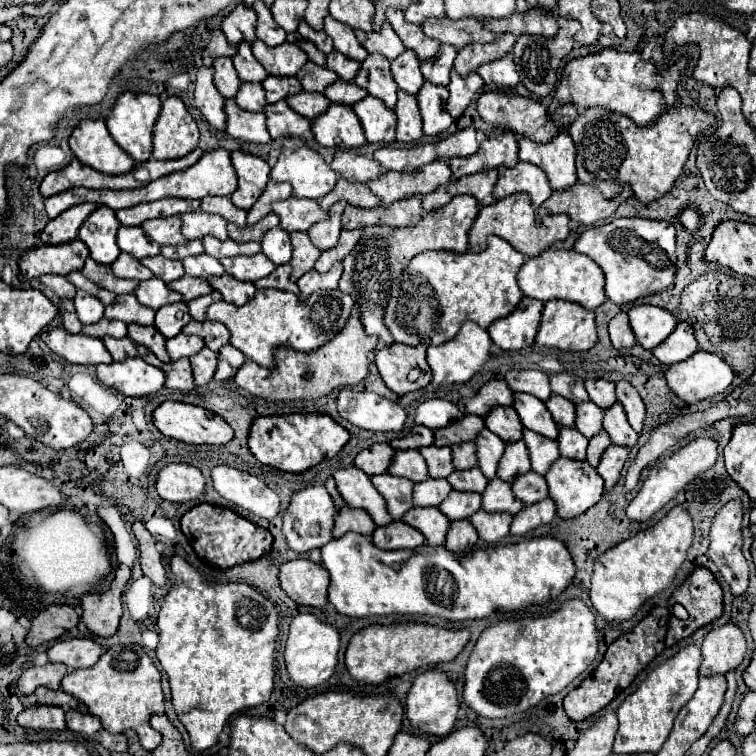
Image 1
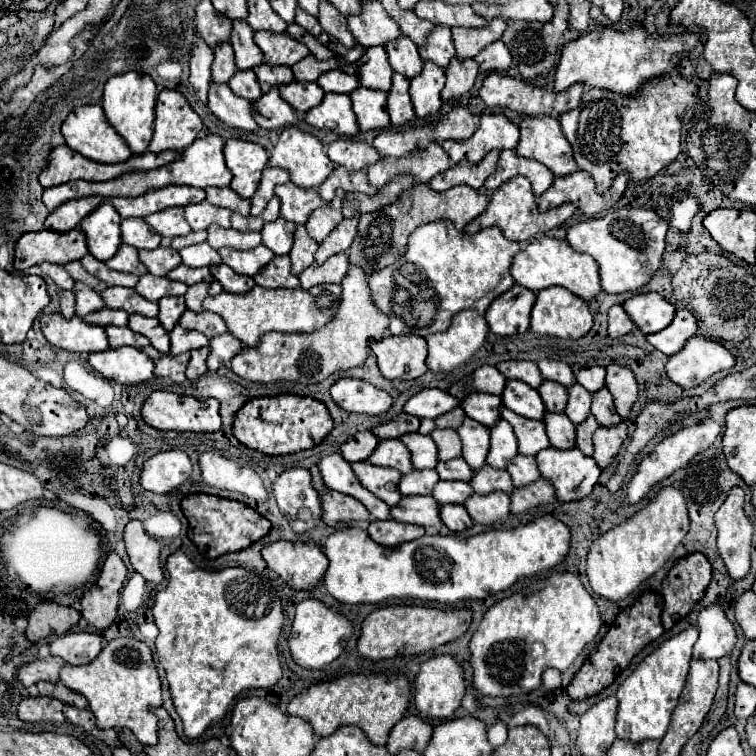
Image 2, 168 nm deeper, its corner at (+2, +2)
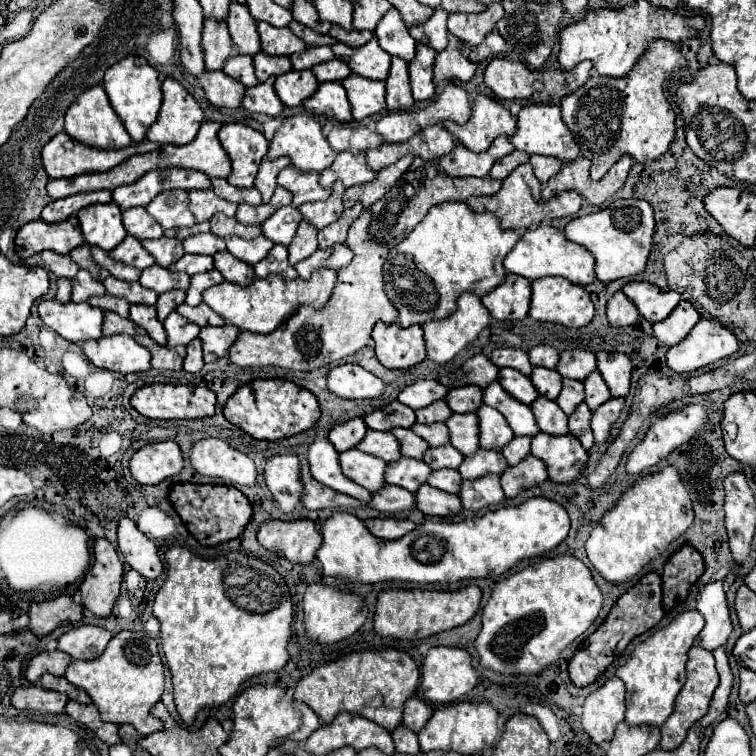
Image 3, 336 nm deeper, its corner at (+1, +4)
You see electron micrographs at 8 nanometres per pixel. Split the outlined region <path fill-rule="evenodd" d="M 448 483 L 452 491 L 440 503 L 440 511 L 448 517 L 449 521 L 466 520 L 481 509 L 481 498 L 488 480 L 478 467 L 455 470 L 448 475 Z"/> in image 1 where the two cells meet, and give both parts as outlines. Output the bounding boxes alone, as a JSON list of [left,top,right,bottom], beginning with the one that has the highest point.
[[447,467,489,493],[440,489,481,521]]

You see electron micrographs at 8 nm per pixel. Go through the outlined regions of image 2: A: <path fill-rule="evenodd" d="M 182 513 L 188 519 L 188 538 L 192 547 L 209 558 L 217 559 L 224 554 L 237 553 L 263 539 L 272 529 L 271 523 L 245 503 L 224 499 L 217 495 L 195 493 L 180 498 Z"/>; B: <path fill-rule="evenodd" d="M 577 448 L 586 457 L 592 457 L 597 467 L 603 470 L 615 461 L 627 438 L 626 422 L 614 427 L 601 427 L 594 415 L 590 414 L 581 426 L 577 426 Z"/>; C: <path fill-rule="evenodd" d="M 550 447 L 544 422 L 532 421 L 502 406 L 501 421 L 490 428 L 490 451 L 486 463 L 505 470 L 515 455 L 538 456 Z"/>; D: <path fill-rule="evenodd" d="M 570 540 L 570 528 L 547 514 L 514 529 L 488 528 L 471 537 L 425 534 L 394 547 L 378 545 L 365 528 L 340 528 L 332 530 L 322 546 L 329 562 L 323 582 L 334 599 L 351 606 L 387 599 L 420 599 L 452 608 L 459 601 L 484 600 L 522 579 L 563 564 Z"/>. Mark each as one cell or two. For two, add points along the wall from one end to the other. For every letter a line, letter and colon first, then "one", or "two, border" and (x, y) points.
A: one
B: two, border (600, 426), (592, 435), (594, 450), (591, 455)
C: two, border (501, 419), (503, 418), (512, 428), (519, 453)
D: one

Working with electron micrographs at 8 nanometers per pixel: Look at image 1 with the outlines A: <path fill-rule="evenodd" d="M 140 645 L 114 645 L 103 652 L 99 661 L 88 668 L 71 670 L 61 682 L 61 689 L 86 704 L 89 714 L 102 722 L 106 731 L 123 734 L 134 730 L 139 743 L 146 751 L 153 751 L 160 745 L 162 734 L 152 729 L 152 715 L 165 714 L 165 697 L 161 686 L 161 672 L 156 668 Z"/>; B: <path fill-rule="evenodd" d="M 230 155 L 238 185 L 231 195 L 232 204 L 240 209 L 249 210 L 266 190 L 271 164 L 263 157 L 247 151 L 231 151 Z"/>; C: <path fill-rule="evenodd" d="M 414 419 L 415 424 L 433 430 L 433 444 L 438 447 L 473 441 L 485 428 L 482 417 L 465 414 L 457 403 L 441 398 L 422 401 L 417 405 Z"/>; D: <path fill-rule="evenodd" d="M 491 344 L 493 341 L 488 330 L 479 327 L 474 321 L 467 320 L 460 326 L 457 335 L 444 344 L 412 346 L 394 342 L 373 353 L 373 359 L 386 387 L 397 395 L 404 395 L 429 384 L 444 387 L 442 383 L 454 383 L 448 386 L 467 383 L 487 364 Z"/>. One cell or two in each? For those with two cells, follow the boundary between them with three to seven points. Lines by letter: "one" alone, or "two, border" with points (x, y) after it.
A: one
B: one
C: two, border (464, 415), (445, 427), (438, 427), (433, 430)
D: two, border (427, 346), (426, 361), (431, 372), (431, 383)

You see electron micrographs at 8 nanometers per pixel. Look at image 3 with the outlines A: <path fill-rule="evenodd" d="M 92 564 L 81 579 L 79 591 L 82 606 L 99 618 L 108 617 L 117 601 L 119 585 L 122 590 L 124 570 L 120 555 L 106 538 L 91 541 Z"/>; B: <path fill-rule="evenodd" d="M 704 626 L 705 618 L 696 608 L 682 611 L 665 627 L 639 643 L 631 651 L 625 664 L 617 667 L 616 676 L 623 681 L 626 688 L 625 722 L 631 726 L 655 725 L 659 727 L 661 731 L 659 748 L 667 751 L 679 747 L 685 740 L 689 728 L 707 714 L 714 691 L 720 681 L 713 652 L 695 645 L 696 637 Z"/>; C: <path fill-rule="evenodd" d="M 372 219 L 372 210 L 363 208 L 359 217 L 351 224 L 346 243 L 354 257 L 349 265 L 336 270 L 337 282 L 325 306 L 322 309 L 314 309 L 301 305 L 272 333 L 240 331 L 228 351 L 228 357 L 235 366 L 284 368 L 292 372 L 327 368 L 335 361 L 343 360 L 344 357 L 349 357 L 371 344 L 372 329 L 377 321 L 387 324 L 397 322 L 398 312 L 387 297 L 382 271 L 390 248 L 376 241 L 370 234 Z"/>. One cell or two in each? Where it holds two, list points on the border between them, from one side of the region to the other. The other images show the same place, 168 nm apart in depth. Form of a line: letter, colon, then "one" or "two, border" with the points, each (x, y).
A: one
B: two, border (694, 645), (687, 651), (684, 683), (674, 698), (672, 711), (660, 725), (660, 728)
C: one

